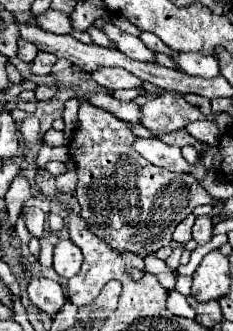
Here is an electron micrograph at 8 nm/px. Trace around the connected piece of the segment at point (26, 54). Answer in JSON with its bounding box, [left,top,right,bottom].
[19,39,39,63]

